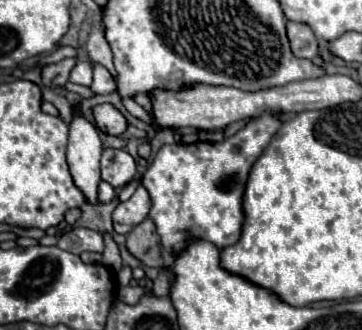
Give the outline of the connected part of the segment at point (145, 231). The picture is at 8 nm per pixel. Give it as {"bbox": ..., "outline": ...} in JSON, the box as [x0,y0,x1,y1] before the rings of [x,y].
{"bbox":[126,217,164,269],"outline":[[[146,217],[138,227],[134,227],[126,235],[126,245],[128,245],[128,251],[134,257],[138,257],[144,265],[156,267],[156,269],[164,267],[164,255],[162,255],[160,239],[158,239],[156,227],[154,227],[150,217]]]}

